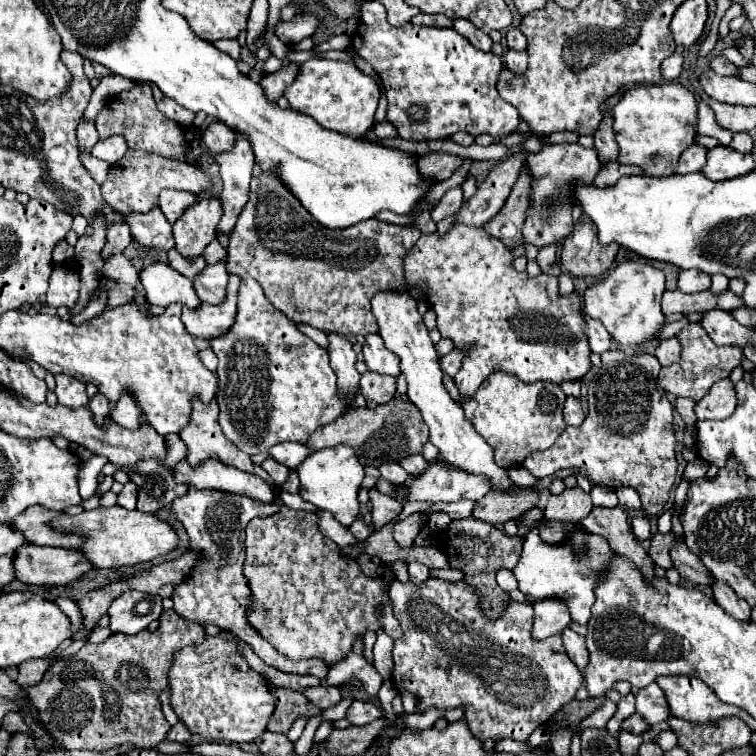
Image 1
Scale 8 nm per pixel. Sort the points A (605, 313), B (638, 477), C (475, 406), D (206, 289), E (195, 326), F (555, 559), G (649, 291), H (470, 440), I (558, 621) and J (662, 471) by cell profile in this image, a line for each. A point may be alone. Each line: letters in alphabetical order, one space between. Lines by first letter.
A G
B J
C
D
E
F
H
I

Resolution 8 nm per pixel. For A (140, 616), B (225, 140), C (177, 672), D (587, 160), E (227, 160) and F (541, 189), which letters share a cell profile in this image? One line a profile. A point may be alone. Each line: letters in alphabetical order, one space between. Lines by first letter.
A
B
C
D F
E

